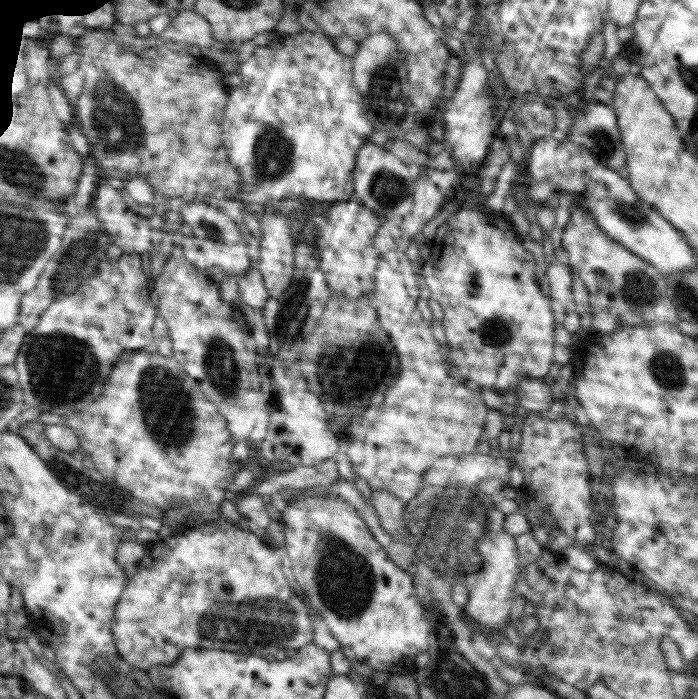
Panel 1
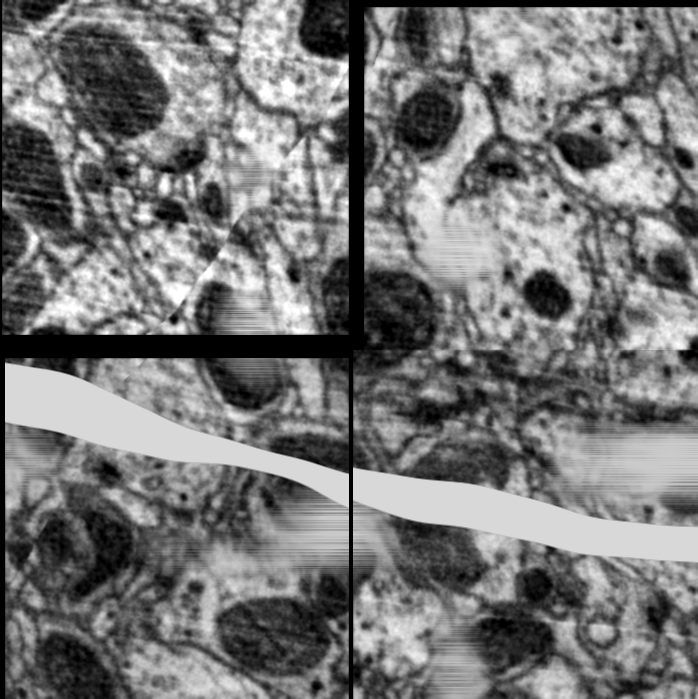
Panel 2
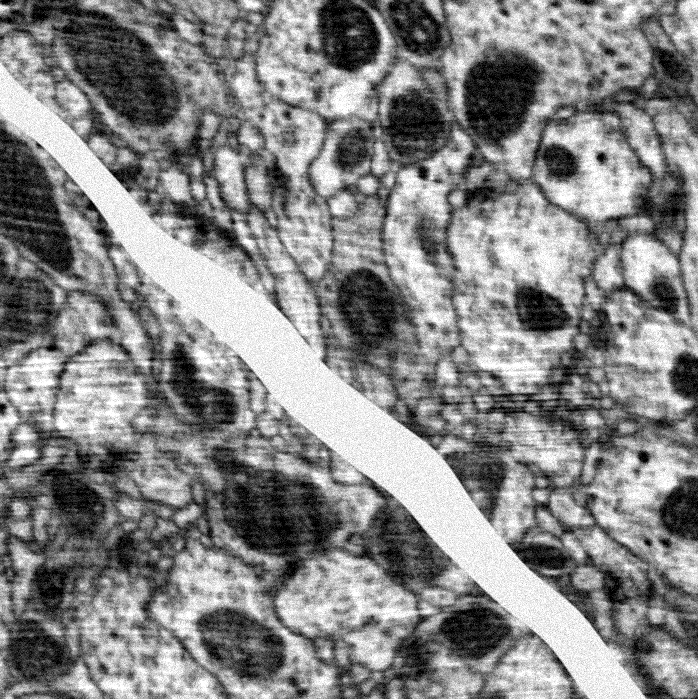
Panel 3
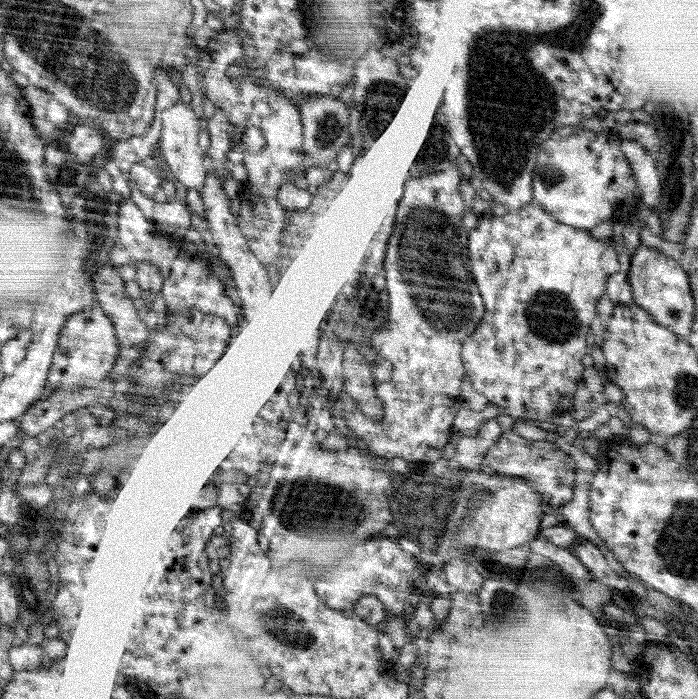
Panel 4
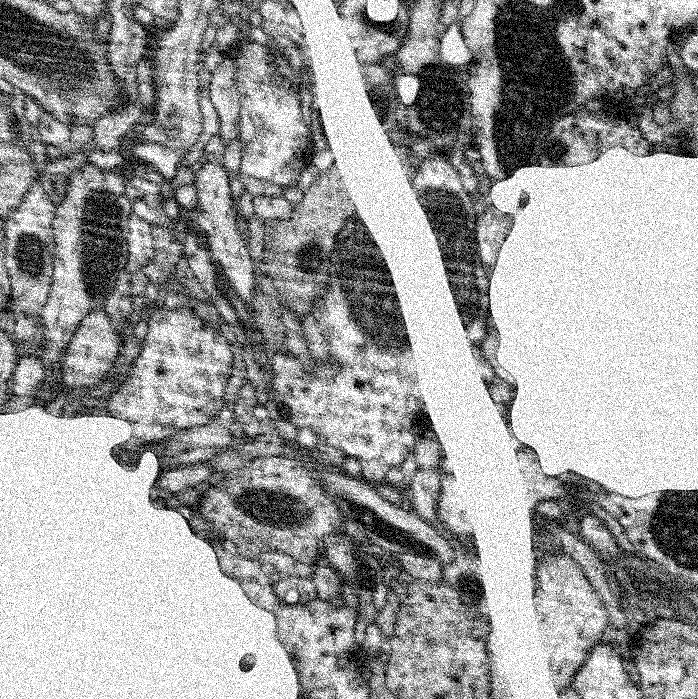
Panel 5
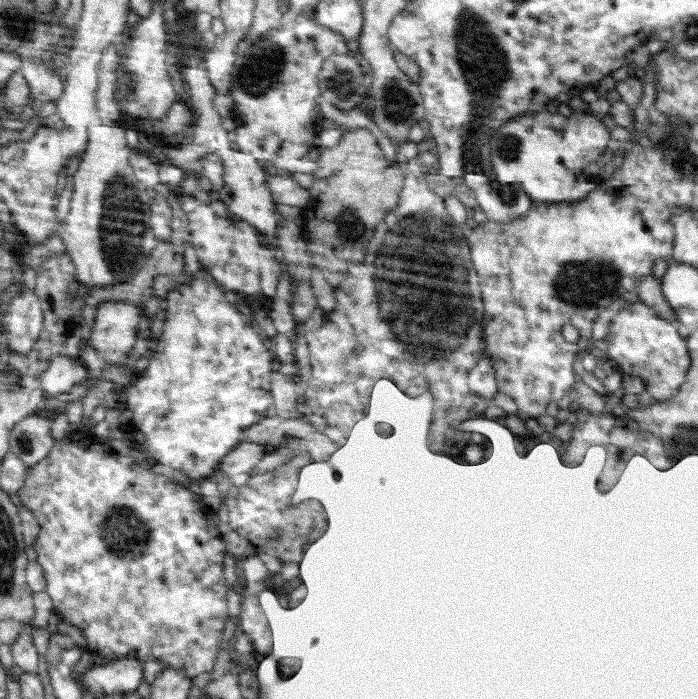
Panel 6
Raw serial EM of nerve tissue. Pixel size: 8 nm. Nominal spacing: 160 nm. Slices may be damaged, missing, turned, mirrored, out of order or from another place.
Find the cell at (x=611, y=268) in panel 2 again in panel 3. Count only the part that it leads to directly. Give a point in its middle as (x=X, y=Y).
(x=607, y=271)

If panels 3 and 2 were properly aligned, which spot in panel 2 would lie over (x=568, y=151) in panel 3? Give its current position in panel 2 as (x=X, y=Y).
(x=581, y=135)

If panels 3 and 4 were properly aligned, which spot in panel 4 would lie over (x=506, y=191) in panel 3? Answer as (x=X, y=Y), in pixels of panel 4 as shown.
(x=509, y=213)

